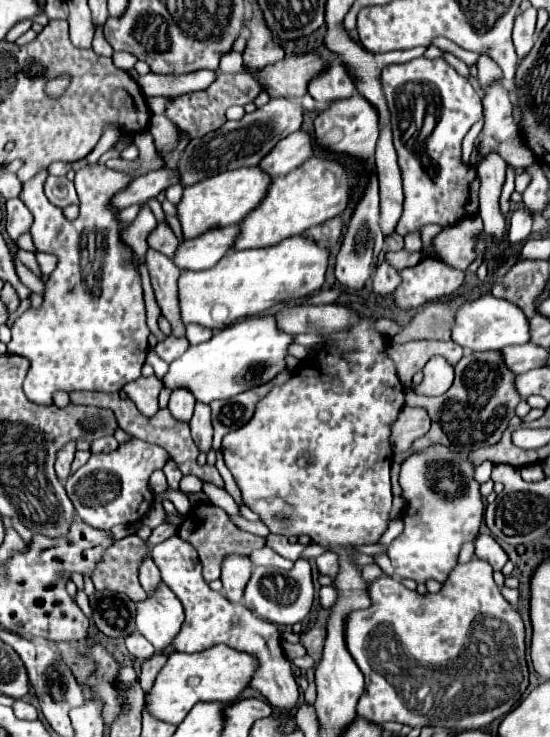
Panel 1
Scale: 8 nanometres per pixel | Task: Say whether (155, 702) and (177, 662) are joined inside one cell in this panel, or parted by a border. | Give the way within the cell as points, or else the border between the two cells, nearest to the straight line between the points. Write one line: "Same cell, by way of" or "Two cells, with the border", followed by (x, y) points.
Same cell, by way of (173, 686)

